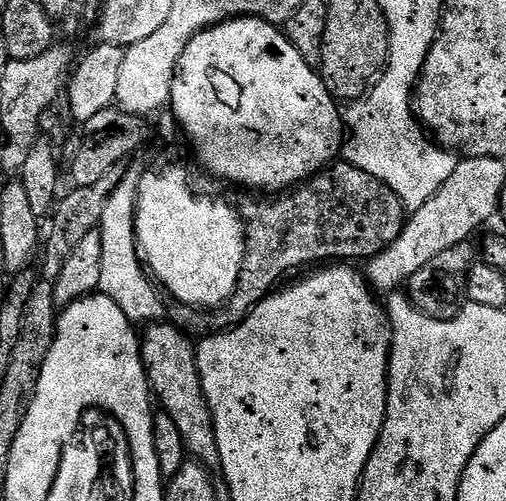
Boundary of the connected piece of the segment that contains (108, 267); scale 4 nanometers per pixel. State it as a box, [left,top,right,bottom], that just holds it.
[97,170,165,325]

